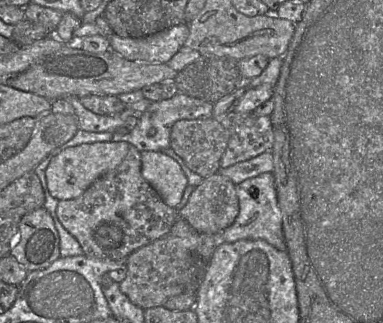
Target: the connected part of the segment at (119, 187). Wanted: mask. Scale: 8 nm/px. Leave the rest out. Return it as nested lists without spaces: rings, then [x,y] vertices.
[[[130,145],[123,161],[112,171],[95,180],[77,198],[60,200],[57,216],[63,227],[80,243],[86,256],[93,259],[125,261],[129,255],[147,244],[167,235],[179,218],[178,210],[169,207],[141,172],[141,151]]]

